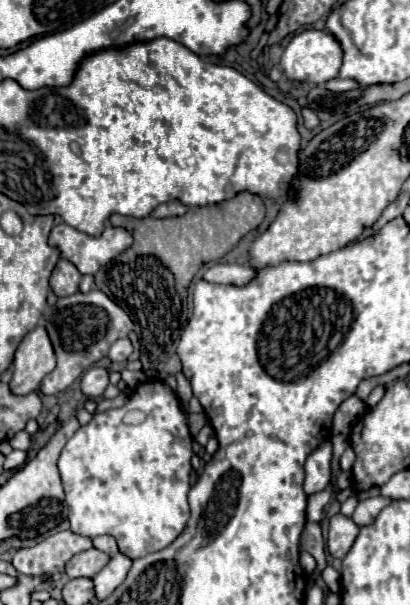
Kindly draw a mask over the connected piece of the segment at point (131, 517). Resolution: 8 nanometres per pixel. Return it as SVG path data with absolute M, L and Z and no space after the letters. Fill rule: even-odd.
M147 380L131 394L125 406L93 414L93 420L81 426L65 444L57 464L69 504L71 530L89 538L111 534L119 550L129 558L141 558L169 546L189 520L187 494L191 488L191 454L193 438L181 412L179 398L163 380ZM131 410L141 410L147 418L141 424L125 424L123 418Z

